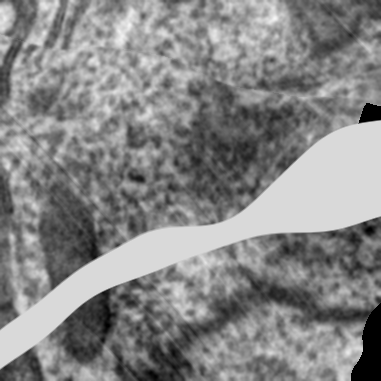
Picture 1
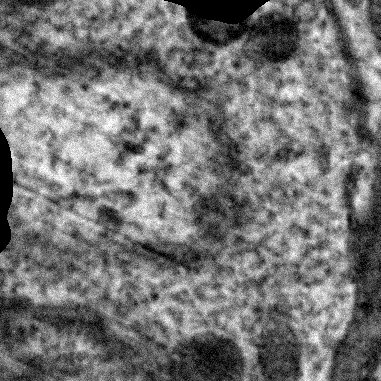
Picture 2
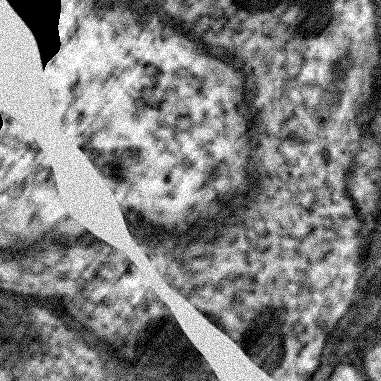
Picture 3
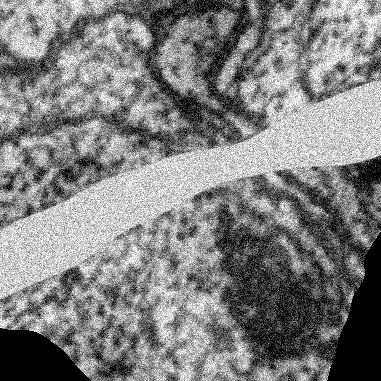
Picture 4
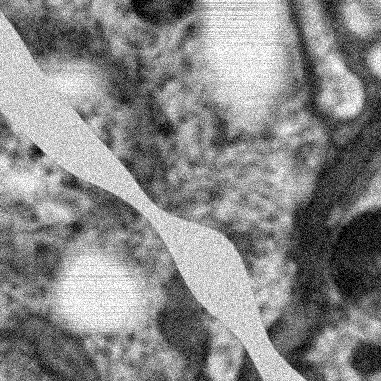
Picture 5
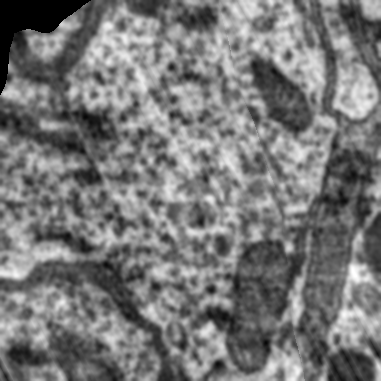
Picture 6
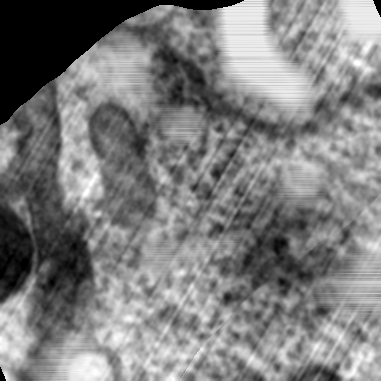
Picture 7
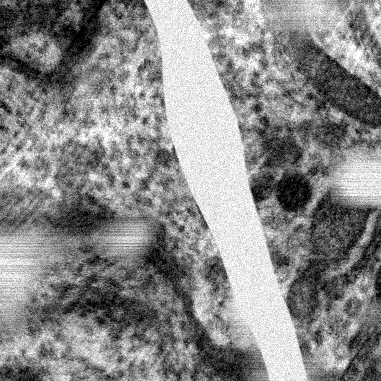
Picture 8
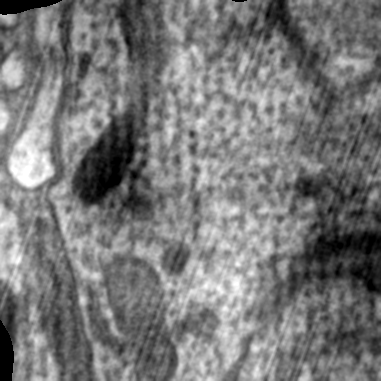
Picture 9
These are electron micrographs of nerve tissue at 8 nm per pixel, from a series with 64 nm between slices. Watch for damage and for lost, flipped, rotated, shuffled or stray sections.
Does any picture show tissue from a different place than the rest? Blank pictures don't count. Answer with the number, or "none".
4

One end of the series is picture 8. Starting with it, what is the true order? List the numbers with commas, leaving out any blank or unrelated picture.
8, 9, 6, 1, 7, 5, 2, 3

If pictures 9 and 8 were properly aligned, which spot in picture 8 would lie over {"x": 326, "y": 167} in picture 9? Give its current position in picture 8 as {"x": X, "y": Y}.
{"x": 74, "y": 139}

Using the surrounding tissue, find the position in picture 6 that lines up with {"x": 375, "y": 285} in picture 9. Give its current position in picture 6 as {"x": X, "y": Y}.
{"x": 24, "y": 277}

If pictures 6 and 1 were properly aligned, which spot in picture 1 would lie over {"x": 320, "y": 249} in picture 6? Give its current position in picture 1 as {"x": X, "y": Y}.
{"x": 1, "y": 245}

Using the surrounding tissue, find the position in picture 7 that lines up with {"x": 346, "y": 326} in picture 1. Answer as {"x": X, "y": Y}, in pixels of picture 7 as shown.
{"x": 362, "y": 87}

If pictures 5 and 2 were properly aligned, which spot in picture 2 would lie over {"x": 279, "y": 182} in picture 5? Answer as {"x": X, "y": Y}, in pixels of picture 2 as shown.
{"x": 332, "y": 204}

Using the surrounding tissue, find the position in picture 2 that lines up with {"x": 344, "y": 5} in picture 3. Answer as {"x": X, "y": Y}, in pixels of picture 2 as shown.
{"x": 308, "y": 24}

